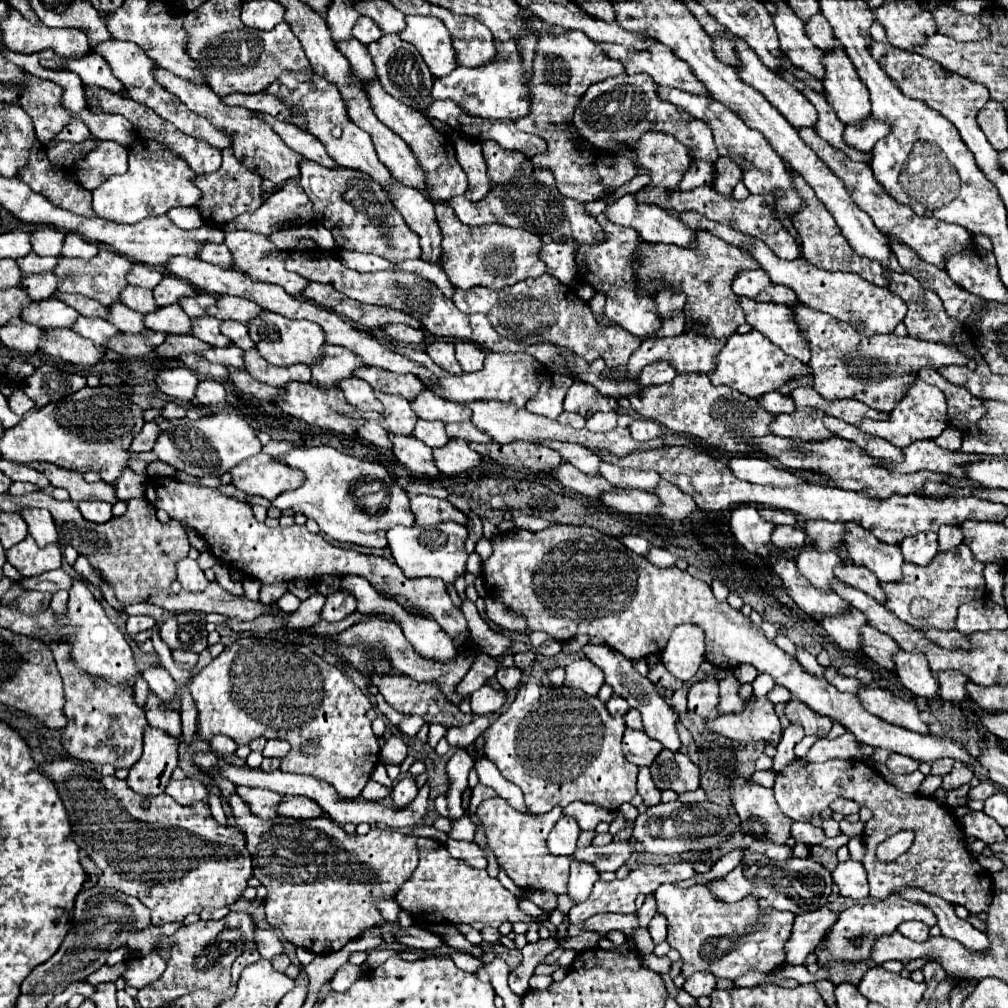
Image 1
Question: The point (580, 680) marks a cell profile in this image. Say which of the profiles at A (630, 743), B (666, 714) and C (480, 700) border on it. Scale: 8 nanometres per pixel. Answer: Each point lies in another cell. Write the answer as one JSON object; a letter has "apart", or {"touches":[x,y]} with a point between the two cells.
{"A":"apart","B":{"touches":[597,666]},"C":"apart"}

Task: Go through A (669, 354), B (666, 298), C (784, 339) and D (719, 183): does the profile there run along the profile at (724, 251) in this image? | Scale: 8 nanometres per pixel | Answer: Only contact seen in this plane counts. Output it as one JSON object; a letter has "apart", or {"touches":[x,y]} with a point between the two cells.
{"A":{"touches":[706,334]},"B":{"touches":[677,290]},"C":{"touches":[742,309]},"D":"apart"}

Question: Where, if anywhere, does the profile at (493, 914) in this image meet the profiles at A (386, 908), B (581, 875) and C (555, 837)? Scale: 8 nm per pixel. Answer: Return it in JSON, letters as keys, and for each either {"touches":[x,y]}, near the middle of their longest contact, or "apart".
{"A":{"touches":[397,902]},"B":"apart","C":"apart"}

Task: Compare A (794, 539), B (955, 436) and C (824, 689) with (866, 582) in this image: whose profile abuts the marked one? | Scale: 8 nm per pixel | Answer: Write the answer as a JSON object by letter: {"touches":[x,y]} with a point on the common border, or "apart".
{"A":"apart","B":"apart","C":"apart"}

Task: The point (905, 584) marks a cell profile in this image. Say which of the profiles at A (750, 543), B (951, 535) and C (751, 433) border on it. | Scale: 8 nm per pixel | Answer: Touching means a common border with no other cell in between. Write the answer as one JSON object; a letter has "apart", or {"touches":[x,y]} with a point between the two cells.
{"A":"apart","B":{"touches":[951,549]},"C":"apart"}

